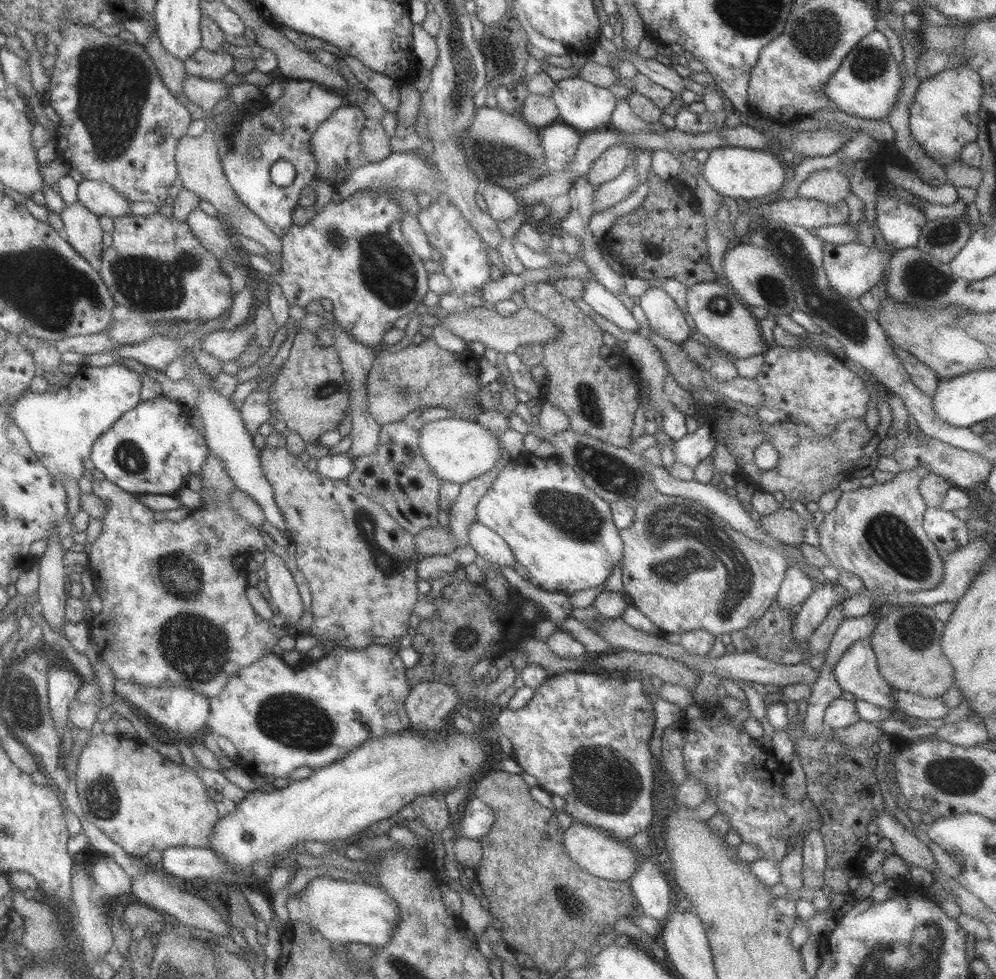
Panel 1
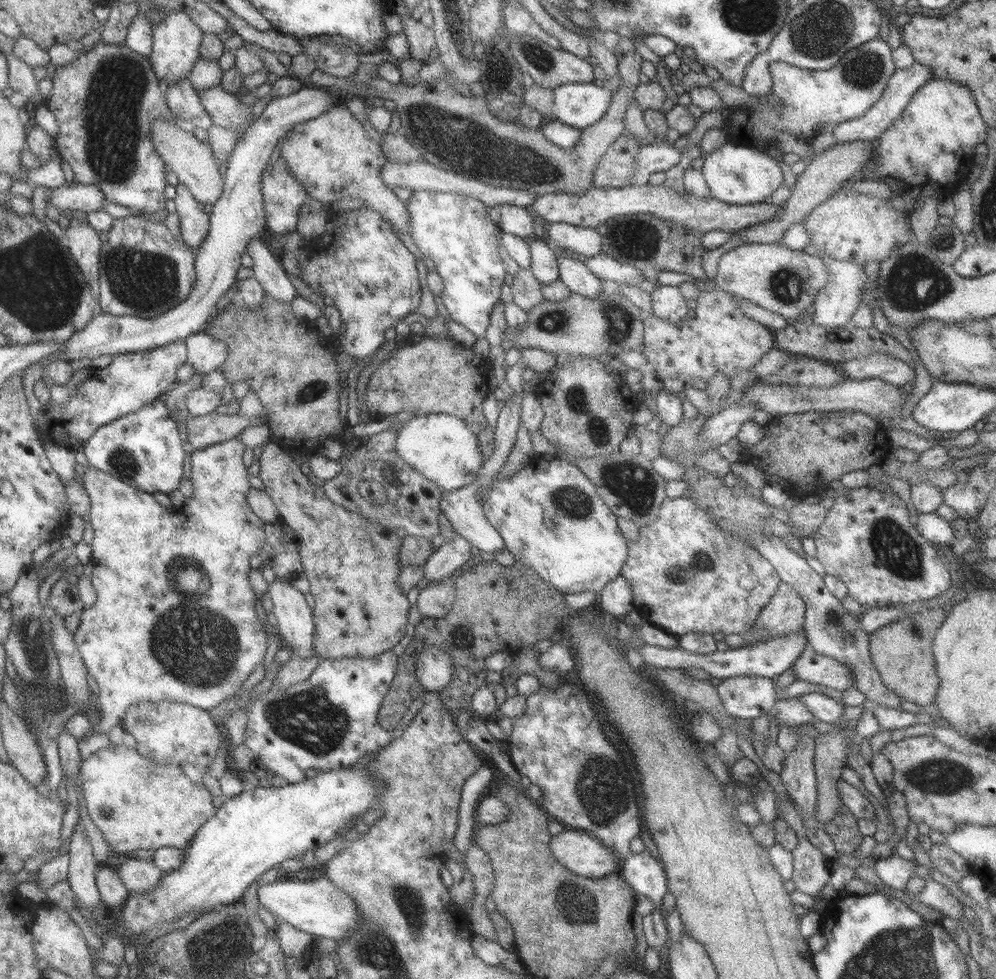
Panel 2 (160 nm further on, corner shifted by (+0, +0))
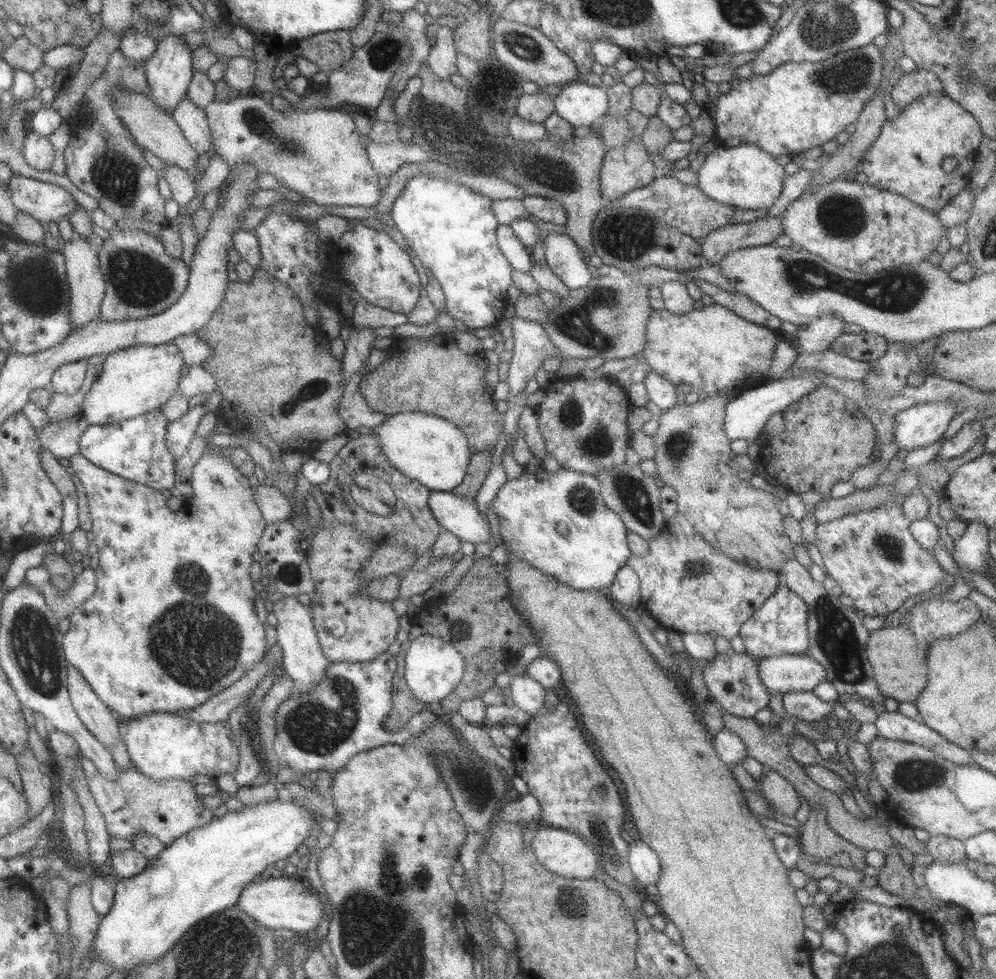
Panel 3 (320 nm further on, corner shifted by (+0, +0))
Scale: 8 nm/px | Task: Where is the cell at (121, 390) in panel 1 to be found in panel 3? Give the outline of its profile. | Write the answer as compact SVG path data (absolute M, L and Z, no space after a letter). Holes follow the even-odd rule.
M171 342L156 345L135 345L113 351L106 355L101 364L100 373L83 399L79 414L89 425L109 425L123 420L133 419L145 412L158 410L169 400L178 387L179 370L184 366L179 349Z

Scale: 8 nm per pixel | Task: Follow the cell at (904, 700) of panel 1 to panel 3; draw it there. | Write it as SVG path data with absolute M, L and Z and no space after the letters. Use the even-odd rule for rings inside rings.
M795 559L781 563L778 576L807 605L810 637L806 655L823 667L825 681L830 682L839 694L857 694L865 702L882 703L885 696L877 688L872 666L866 658L868 630L862 625L861 614L854 608L841 605L839 597L830 596L822 583L813 581L808 570Z

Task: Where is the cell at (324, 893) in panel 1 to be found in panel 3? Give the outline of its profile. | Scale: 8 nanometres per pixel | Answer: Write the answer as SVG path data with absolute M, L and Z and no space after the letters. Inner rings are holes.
M258 877L249 881L239 893L237 900L239 909L247 914L256 924L271 931L282 928L293 931L294 934L311 934L317 928L324 913L324 906L317 897L315 889L308 886L304 880L287 880L287 878L263 878Z

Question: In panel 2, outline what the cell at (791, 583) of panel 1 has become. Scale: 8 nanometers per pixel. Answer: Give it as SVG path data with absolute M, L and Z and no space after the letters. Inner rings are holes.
M780 582L773 596L764 604L750 630L760 638L773 639L802 630L804 602L789 584Z

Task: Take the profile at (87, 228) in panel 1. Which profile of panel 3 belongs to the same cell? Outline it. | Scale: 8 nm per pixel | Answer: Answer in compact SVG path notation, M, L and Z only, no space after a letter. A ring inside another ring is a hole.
M79 238L61 244L64 256L65 276L68 284L68 319L70 330L83 328L100 314L100 304L105 294L105 283L98 267L97 253L91 251L87 240Z

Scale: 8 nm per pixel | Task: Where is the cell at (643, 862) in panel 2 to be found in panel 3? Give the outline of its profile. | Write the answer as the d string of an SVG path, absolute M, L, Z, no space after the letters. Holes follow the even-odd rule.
M641 839L628 844L628 863L641 888L656 883L660 871L658 856Z

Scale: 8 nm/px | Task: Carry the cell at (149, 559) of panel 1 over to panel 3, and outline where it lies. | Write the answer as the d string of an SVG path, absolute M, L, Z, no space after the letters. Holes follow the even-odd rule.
M213 447L211 453L204 453L194 464L192 495L188 498L189 502L184 503L180 510L173 512L169 510L166 499L157 490L110 474L95 467L95 464L90 464L79 454L73 454L69 463L75 478L79 480L79 486L85 489L92 524L90 530L94 534L93 541L97 546L97 568L94 570L96 587L92 596L82 605L73 608L68 616L70 623L61 639L66 664L76 668L83 675L92 691L121 721L149 713L182 713L203 704L210 696L226 689L244 672L251 670L262 659L267 646L263 624L255 613L253 605L255 592L253 581L249 577L249 566L253 562L251 553L257 548L266 522L255 504L253 489L249 486L247 478L229 463L229 459L219 451L219 448Z

